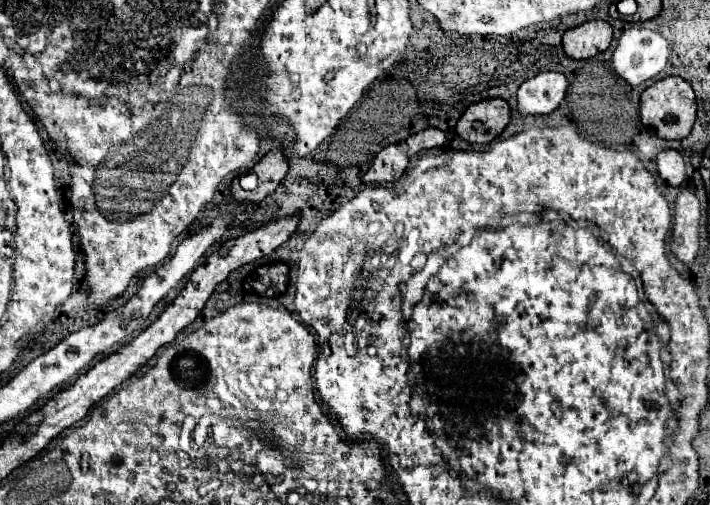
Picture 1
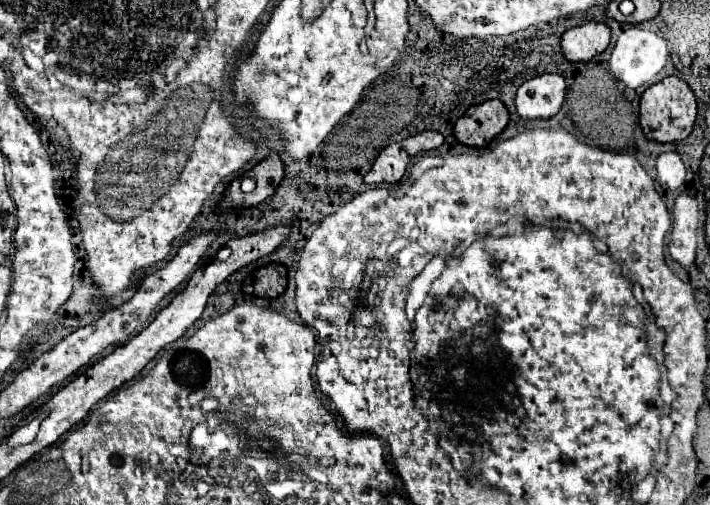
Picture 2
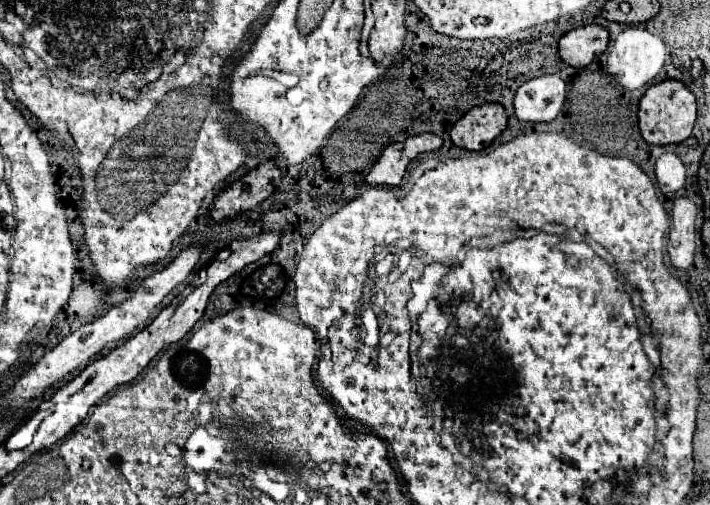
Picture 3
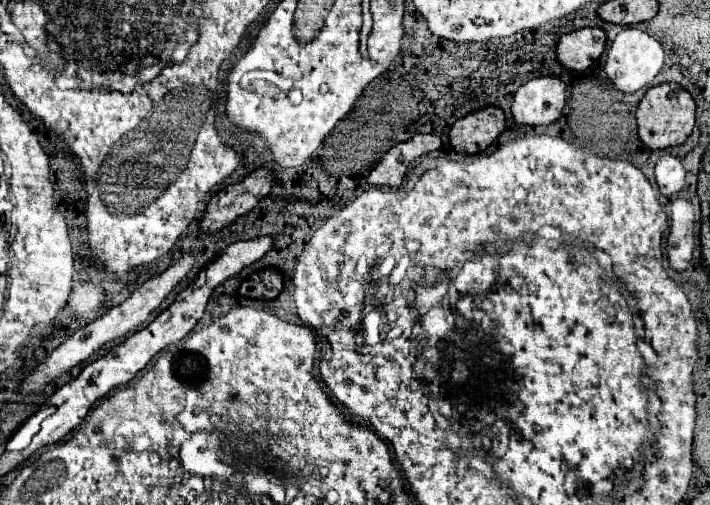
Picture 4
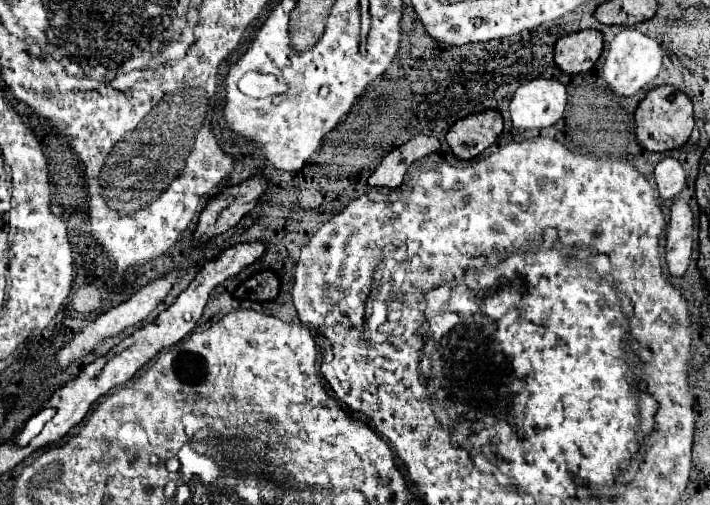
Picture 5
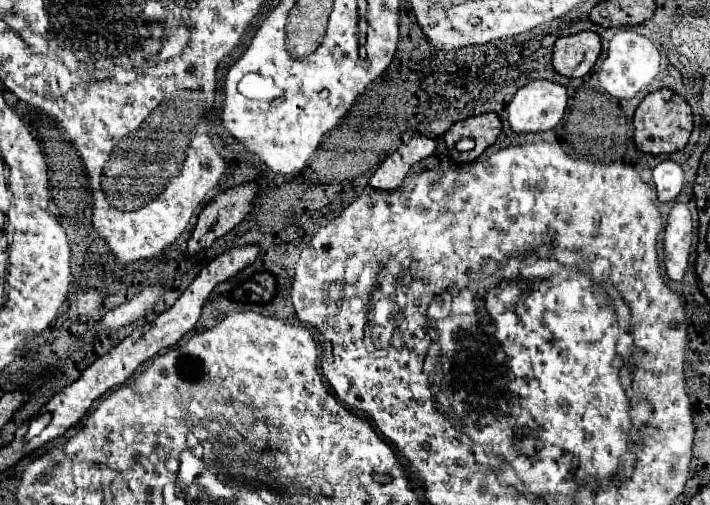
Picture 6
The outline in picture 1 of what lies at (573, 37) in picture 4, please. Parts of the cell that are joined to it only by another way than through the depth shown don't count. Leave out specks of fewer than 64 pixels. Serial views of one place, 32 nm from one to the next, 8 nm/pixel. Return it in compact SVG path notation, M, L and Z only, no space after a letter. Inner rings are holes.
M588 20L576 28L566 30L562 46L570 58L592 58L610 46L612 34L614 28L606 20Z

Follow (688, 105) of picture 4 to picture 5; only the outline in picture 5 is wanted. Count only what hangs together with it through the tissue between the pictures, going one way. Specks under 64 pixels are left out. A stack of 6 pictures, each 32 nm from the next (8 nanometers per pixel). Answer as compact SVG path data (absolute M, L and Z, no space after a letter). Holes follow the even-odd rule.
M660 86L650 90L638 104L636 118L636 138L650 152L664 152L684 146L694 128L694 104L692 100L674 86Z

